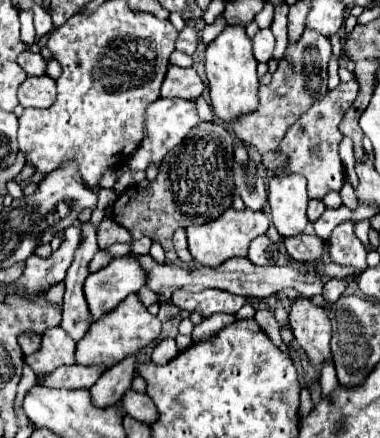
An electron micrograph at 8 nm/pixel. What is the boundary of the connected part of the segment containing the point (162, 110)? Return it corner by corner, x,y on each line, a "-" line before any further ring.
160,98
158,102
150,104
150,110
146,110
146,136
140,142
138,150
128,158
128,172
124,172
118,182
114,184
114,192
122,192
126,186
132,184
132,176
138,170
146,170
150,162
154,162
156,166
160,166
160,162
164,160
166,152
170,148
174,148
176,144
180,144
180,140
190,132
190,128
194,124
198,124
200,118
196,114
196,106
192,100
182,100
182,98

